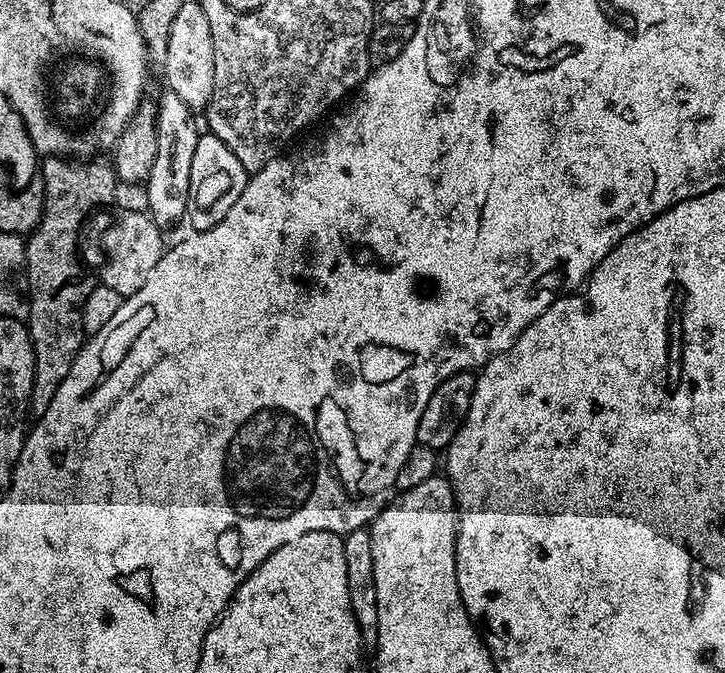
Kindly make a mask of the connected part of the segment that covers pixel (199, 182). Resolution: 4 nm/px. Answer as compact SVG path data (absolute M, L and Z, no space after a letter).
M201 134L198 138L198 146L194 146L194 162L190 162L190 190L188 191L188 211L186 213L187 223L192 223L191 226L195 231L204 232L210 226L214 226L218 222L222 222L222 218L226 218L226 213L229 212L230 206L234 206L234 202L238 202L239 196L242 195L242 190L248 185L250 174L242 166L242 162L238 162L238 158L234 158L234 154L230 150L230 146L226 146L226 142L222 142L222 138L211 134Z

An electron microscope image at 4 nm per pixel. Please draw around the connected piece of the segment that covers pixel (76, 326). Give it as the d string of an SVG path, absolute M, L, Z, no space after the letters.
M51 156L43 161L42 171L44 213L41 214L40 220L27 237L23 262L23 267L28 268L28 292L32 295L29 300L26 300L26 312L28 308L26 323L34 350L34 382L32 383L32 393L28 399L28 407L31 415L36 418L46 414L50 402L54 402L54 394L58 390L58 386L62 386L62 378L66 378L66 374L70 374L70 366L74 366L74 358L86 343L86 333L82 326L82 306L94 286L94 280L88 277L87 270L80 265L80 260L76 257L76 243L80 240L80 227L83 226L84 219L95 208L113 203L118 183L115 168L104 158L92 158L87 162L77 162L72 158Z

